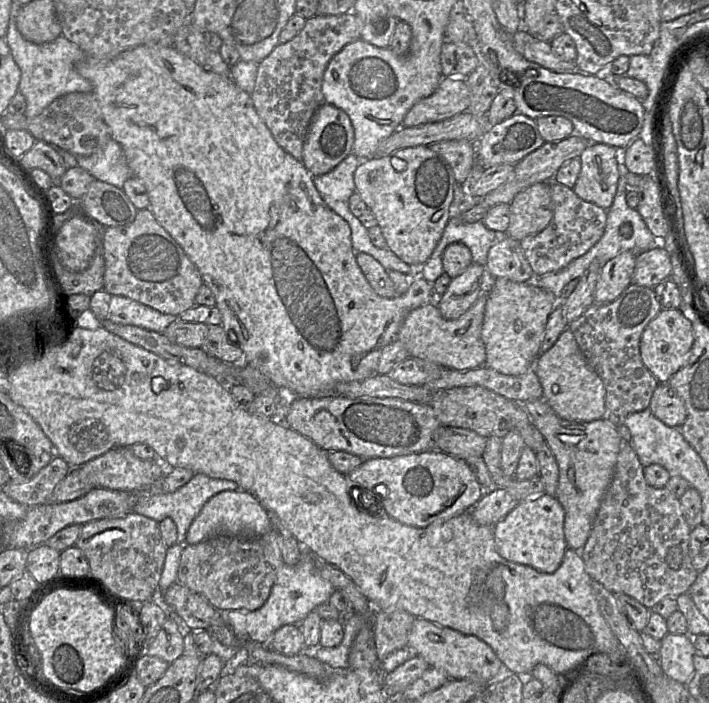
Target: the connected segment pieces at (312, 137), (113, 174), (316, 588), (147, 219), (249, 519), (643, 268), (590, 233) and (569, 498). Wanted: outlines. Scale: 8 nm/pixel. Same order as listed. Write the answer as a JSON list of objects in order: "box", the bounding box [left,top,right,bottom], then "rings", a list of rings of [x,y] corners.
[{"box":[301,102,354,177],"rings":[[[323,102],[308,127],[301,161],[312,177],[331,171],[352,153],[354,131],[349,116],[341,109]]]},{"box":[76,139,132,188],"rings":[[[110,139],[98,153],[90,156],[76,156],[78,166],[88,171],[95,179],[117,188],[123,187],[132,176],[121,145]]]},{"box":[221,550,334,644],"rings":[[[303,550],[296,565],[284,564],[278,570],[270,595],[260,608],[254,611],[241,609],[221,612],[240,641],[248,638],[260,644],[268,644],[277,629],[287,624],[300,624],[317,606],[328,602],[334,590],[333,585],[322,578],[315,557]]]},{"box":[103,208,202,315],"rings":[[[149,208],[138,210],[133,222],[104,227],[105,273],[103,290],[125,296],[161,313],[180,315],[193,307],[202,277],[182,247],[159,224]]]},{"box":[186,489,271,544],"rings":[[[239,489],[222,491],[210,498],[193,520],[187,531],[186,544],[197,544],[210,537],[220,535],[257,538],[271,530],[270,513],[253,494]]]},{"box":[632,248,672,288],"rings":[[[654,248],[638,254],[632,274],[632,283],[654,288],[669,278],[672,271],[670,254],[665,248]]]},{"box":[520,180,607,278],"rings":[[[555,180],[549,182],[549,187],[553,203],[552,220],[542,231],[520,241],[535,278],[557,272],[586,253],[603,235],[607,220],[606,210],[581,199],[572,188]]]},{"box":[520,399,622,554],"rings":[[[543,399],[520,404],[555,456],[559,469],[555,495],[565,510],[565,540],[569,549],[581,554],[601,501],[612,481],[622,437],[617,426],[604,418],[591,422],[565,420],[560,418]]]}]

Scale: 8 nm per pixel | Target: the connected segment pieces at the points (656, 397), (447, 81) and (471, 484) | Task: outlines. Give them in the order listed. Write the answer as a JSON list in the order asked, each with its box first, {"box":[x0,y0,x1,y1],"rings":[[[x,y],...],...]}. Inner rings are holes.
[{"box":[649,383,687,428],"rings":[[[668,383],[658,384],[652,394],[649,409],[669,427],[680,428],[687,416],[683,400]]]},{"box":[402,77,470,127],"rings":[[[443,77],[433,94],[410,108],[402,127],[439,122],[467,111],[469,105],[470,92],[465,77]]]},{"box":[346,451,485,528],"rings":[[[422,451],[418,453],[412,453],[412,454],[407,454],[407,455],[402,455],[402,456],[396,456],[392,458],[371,458],[368,460],[364,460],[364,462],[351,471],[349,474],[346,475],[349,481],[351,482],[351,487],[359,486],[360,488],[363,488],[367,491],[366,494],[364,495],[370,495],[370,498],[376,499],[377,502],[379,500],[382,500],[382,511],[387,514],[389,517],[393,518],[394,520],[408,525],[412,527],[418,527],[418,528],[425,528],[435,522],[441,522],[443,520],[450,519],[454,516],[460,515],[464,512],[470,511],[476,504],[477,502],[481,499],[483,496],[485,490],[482,488],[480,483],[478,482],[477,478],[473,474],[473,472],[470,469],[469,464],[460,458],[457,458],[455,456],[446,454],[444,452],[440,451]],[[379,484],[385,485],[387,488],[387,496],[385,498],[380,498],[380,491],[375,489],[375,487]]]}]

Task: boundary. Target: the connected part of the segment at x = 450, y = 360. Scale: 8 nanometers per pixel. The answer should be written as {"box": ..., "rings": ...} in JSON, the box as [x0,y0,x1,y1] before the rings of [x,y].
{"box":[397,292,488,371],"rings":[[[483,292],[462,316],[454,320],[444,319],[434,302],[420,306],[406,316],[397,339],[404,344],[409,357],[424,359],[456,371],[482,367],[486,350],[481,331],[487,298],[488,293]]]}

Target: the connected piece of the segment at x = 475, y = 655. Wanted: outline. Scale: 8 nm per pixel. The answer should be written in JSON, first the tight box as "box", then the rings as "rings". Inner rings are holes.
{"box":[407,618,513,684],"rings":[[[415,618],[408,635],[407,647],[421,656],[431,668],[442,670],[449,679],[467,679],[489,684],[513,674],[493,649],[476,636],[465,635],[424,619]]]}

